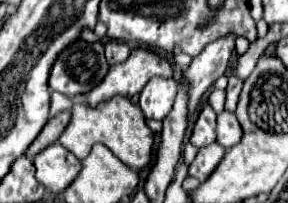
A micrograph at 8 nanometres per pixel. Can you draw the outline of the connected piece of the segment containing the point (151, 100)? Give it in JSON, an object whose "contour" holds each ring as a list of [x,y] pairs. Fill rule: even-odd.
{"contour":[[[152,77],[140,93],[140,109],[144,111],[146,119],[164,119],[174,105],[178,85],[176,81]]]}

